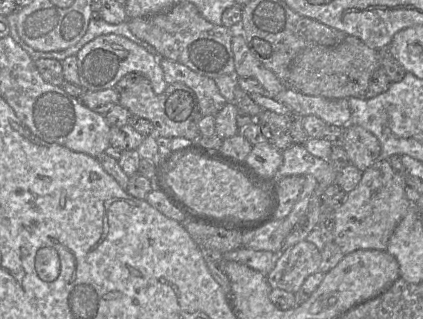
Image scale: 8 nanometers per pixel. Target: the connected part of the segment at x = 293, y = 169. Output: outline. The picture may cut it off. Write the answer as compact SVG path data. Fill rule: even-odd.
M292 144L283 150L282 157L283 162L277 173L279 179L292 175L311 175L329 165L329 160L313 156L300 144Z

